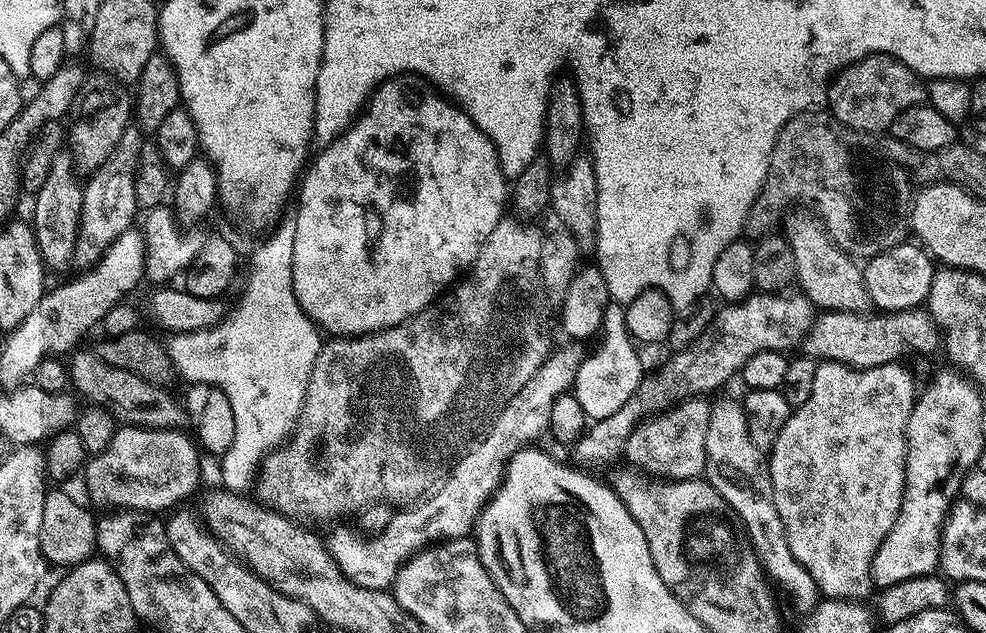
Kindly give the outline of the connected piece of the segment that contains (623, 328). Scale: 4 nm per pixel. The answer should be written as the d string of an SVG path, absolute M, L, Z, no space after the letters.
M609 301L600 329L600 336L604 338L602 346L594 354L589 353L585 357L573 384L573 393L591 421L608 418L614 414L626 399L633 396L634 390L644 377L642 360L626 325L626 311L625 305Z

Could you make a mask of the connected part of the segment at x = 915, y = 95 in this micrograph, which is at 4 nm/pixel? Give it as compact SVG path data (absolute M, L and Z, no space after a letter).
M879 52L862 58L843 72L837 72L828 89L826 104L838 122L859 132L884 134L891 129L894 118L898 118L902 110L910 110L915 104L925 103L925 100L925 81L910 70L910 66Z

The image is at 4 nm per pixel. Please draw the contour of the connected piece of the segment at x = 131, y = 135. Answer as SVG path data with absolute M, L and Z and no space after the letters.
M130 126L122 134L122 138L118 142L118 146L110 154L110 158L101 166L97 172L91 173L87 177L87 182L83 185L82 191L82 210L80 211L80 229L76 235L76 245L72 254L73 265L80 267L80 270L91 270L100 259L104 257L104 252L115 242L118 237L126 231L127 228L133 227L132 220L138 215L136 207L136 199L134 198L134 174L136 173L136 163L138 162L138 154L140 153L140 145L142 136L135 127Z

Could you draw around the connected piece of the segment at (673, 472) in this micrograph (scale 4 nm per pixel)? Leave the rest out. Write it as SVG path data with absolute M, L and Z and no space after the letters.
M704 398L681 400L679 404L637 426L624 447L623 459L652 478L664 482L699 477L706 462L706 426L710 426L712 404Z

